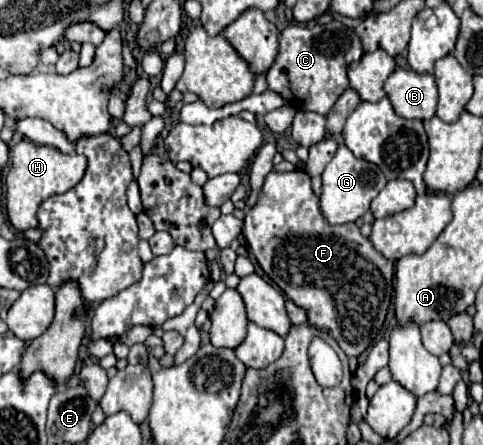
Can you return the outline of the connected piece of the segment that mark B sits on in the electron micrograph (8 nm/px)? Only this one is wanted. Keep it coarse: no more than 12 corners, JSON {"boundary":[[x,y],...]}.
{"boundary":[[397,67],[385,81],[395,113],[427,121],[435,115],[431,73]]}

